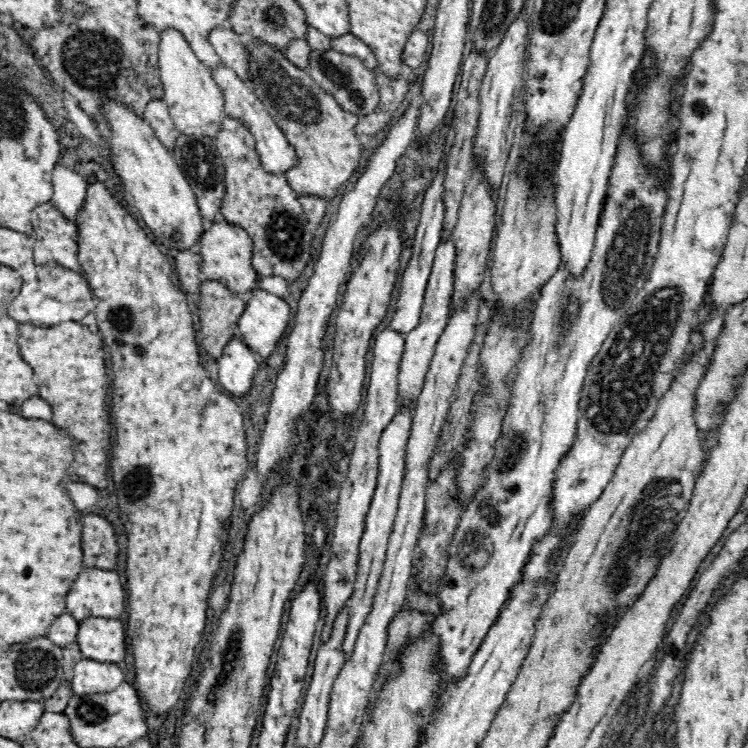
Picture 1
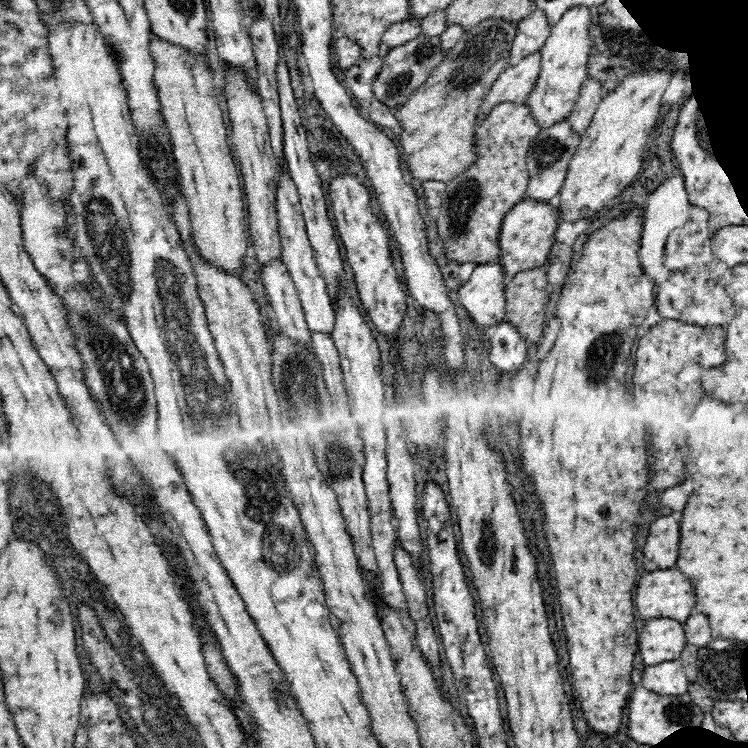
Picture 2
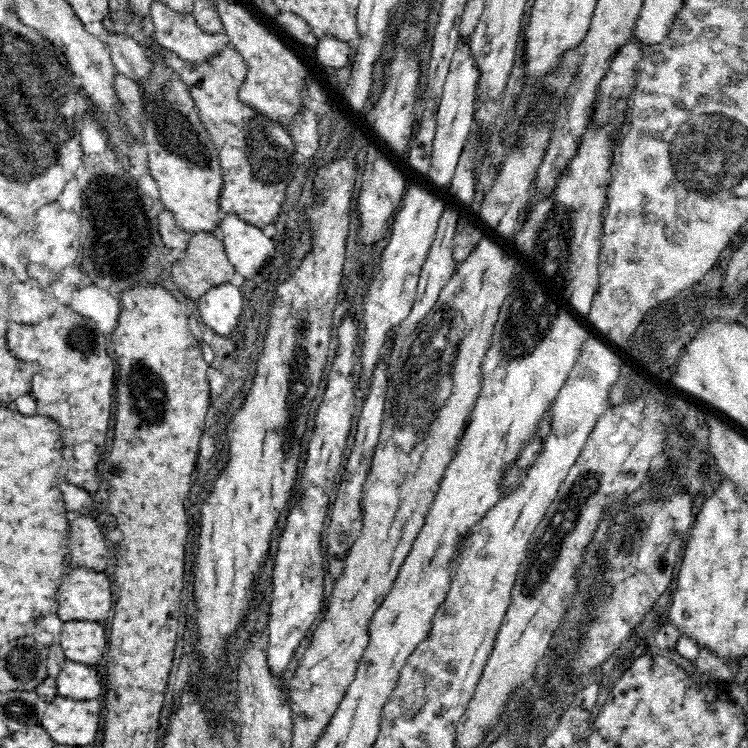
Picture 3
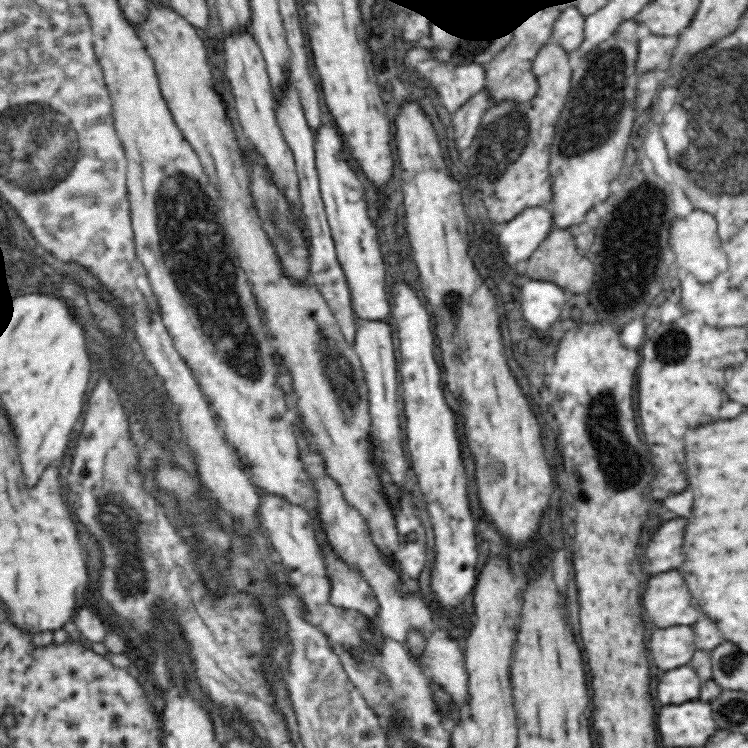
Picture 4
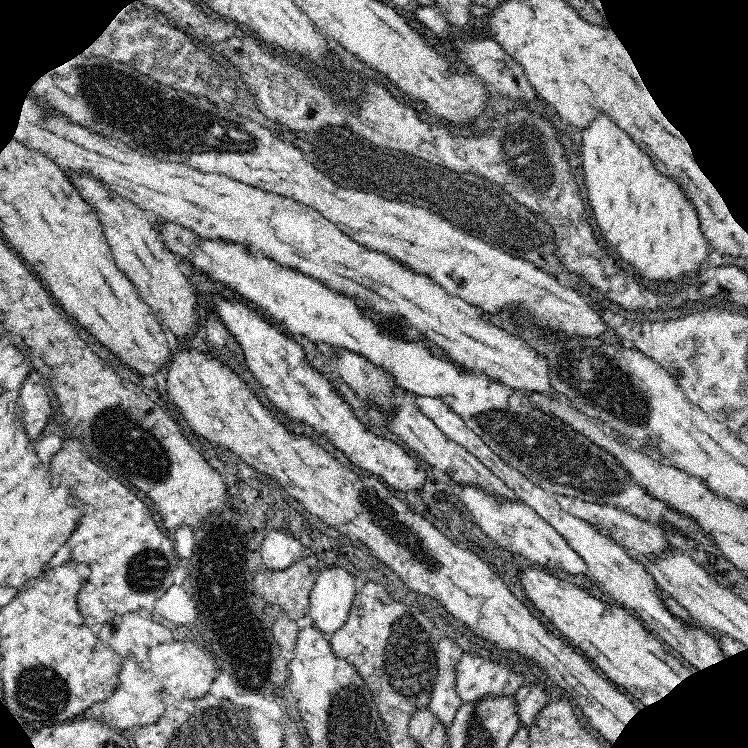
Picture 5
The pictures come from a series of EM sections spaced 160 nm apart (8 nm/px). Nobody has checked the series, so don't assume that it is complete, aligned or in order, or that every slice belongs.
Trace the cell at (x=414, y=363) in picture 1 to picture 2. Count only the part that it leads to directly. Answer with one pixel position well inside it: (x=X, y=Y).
(x=297, y=254)

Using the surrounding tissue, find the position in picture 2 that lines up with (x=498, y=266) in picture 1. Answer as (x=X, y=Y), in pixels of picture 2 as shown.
(x=241, y=266)

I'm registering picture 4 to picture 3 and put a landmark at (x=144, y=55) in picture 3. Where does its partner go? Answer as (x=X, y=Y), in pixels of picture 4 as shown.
(x=613, y=67)

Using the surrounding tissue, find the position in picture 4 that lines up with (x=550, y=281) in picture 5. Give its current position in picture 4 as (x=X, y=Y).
(x=177, y=347)

